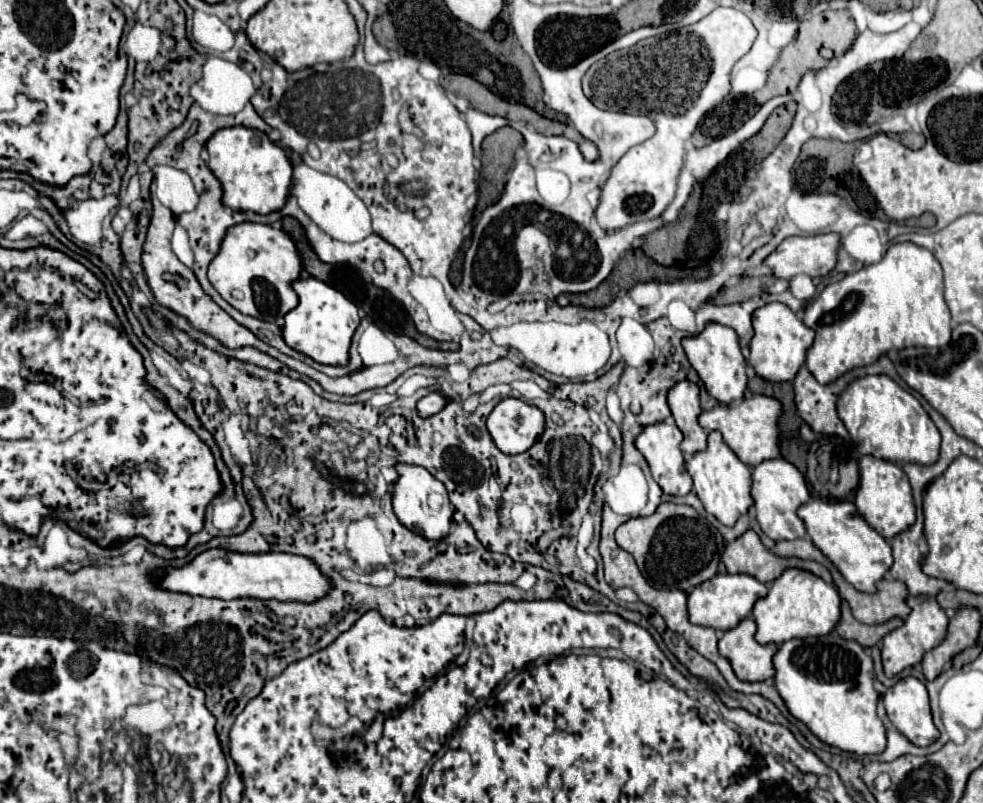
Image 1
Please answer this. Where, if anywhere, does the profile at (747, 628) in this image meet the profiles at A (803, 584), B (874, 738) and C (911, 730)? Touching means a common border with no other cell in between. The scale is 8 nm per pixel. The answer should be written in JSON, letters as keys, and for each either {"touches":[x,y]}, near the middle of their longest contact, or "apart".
{"A":{"touches":[756,630]},"B":{"touches":[772,662]},"C":"apart"}

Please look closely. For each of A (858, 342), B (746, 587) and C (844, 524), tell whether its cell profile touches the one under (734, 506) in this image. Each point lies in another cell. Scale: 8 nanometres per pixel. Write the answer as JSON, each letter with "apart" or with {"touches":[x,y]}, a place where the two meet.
{"A":"apart","B":"apart","C":"apart"}

